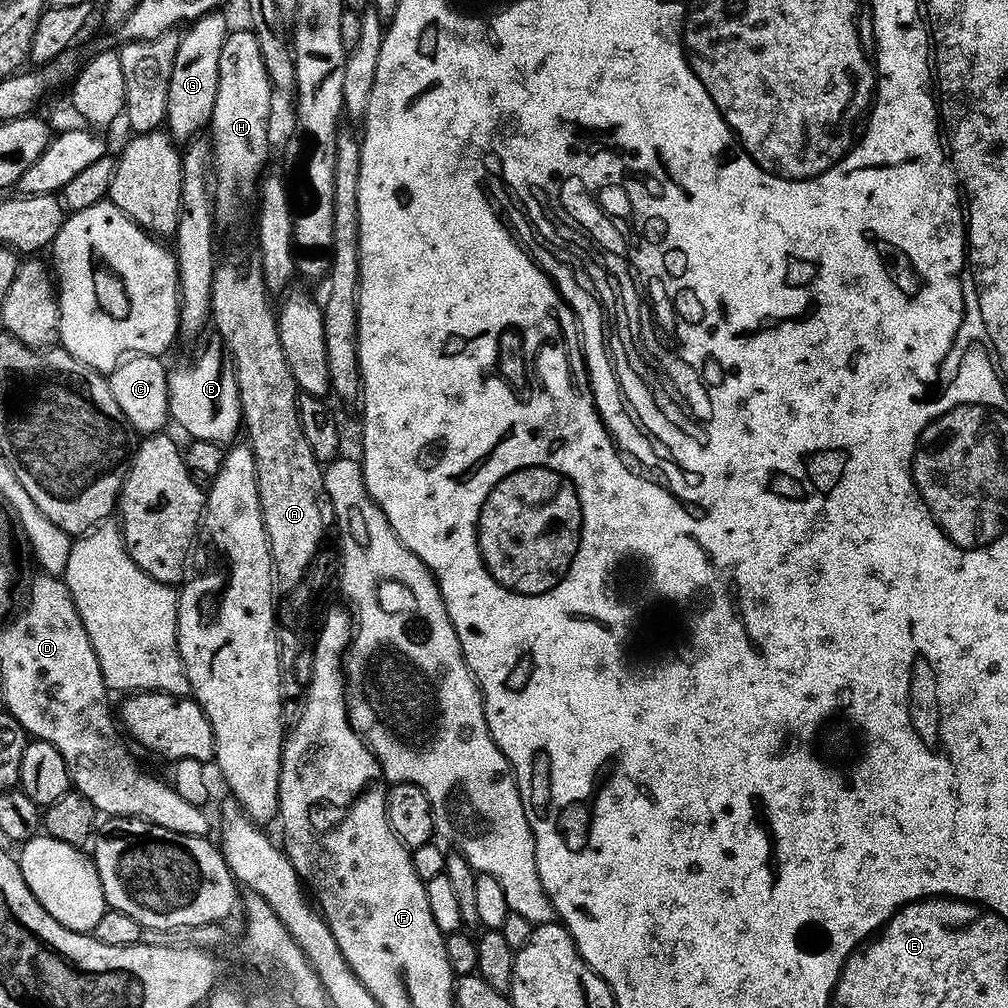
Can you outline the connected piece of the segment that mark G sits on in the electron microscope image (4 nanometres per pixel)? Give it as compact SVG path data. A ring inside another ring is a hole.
M213 10L191 21L176 42L174 66L170 70L170 90L166 102L166 131L173 141L187 142L212 119L214 98L218 98L218 57L230 25L224 21L223 11Z

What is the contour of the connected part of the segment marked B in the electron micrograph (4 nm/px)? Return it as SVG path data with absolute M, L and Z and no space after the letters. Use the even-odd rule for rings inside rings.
M212 338L201 350L196 365L174 380L174 387L170 392L170 416L189 432L192 440L225 442L236 431L241 431L238 382L226 359L226 349L219 339Z

